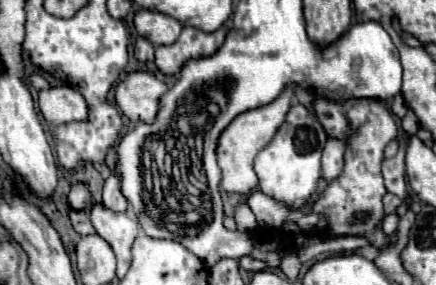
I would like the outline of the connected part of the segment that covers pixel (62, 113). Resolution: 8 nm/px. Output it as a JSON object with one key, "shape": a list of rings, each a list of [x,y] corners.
{"shape":[[[52,86],[38,90],[38,108],[50,124],[66,124],[88,116],[84,98],[72,86]]]}

